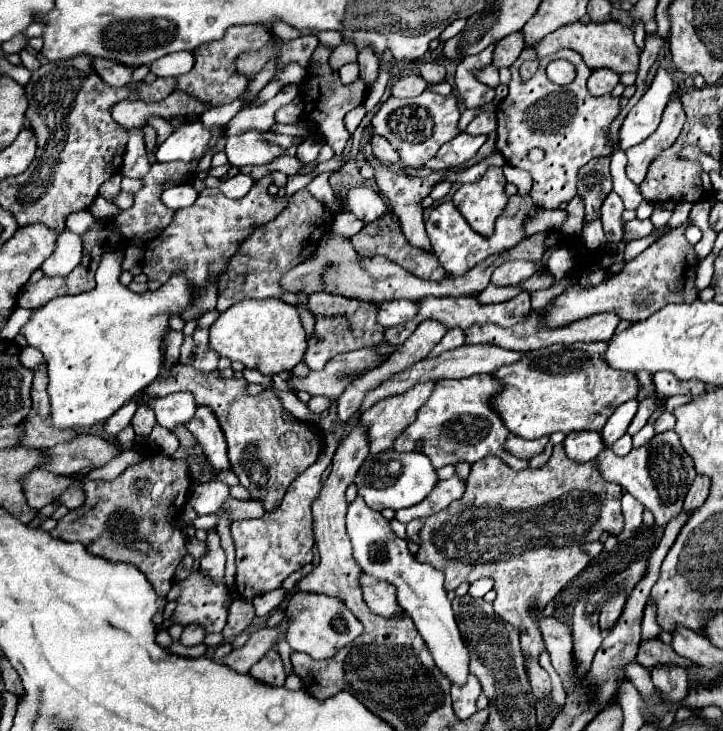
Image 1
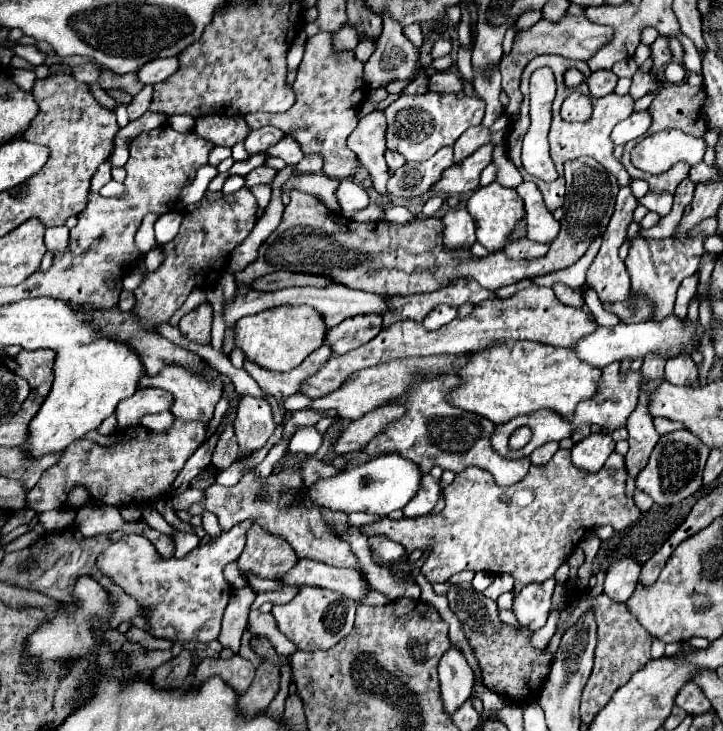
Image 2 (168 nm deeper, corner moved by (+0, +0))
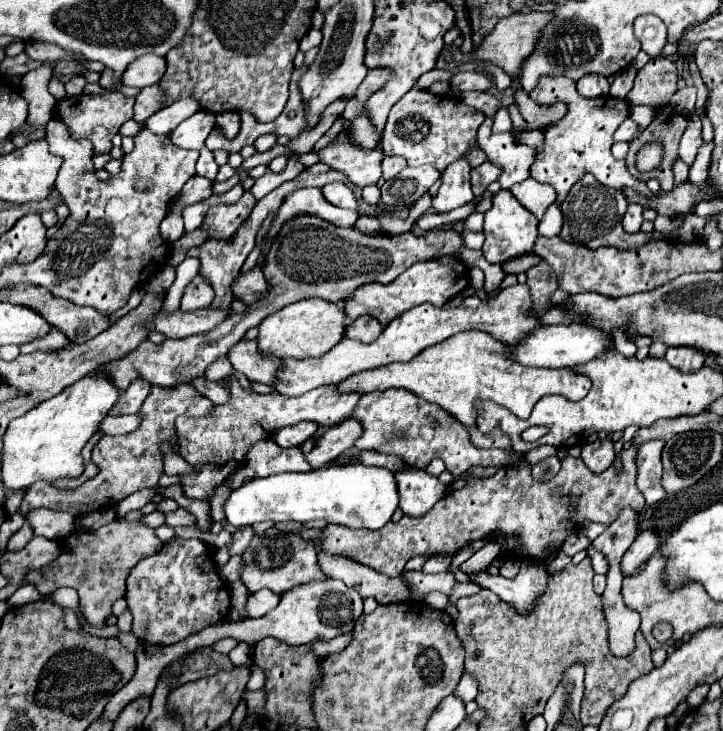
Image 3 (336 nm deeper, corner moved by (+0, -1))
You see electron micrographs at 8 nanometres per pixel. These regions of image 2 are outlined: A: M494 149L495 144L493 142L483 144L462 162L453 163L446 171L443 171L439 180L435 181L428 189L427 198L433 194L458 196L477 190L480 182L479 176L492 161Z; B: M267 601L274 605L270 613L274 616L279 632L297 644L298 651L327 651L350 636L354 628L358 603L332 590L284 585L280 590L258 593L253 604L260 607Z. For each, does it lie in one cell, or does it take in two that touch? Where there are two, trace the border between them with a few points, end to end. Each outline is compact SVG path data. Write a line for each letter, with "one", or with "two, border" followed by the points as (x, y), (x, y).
A: one
B: two, border (300, 587), (290, 600), (274, 605)

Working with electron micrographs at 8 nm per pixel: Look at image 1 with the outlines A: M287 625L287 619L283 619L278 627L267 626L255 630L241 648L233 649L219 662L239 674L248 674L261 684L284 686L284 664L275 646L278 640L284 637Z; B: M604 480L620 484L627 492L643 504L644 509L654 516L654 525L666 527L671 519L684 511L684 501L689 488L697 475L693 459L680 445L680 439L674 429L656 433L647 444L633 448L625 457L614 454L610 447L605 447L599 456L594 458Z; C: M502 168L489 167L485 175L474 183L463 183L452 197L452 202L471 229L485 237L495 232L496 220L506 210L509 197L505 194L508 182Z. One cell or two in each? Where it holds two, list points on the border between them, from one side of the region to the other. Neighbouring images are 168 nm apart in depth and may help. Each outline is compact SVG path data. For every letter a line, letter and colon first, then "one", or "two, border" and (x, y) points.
A: two, border (274, 647), (271, 647), (250, 668), (248, 673)
B: one
C: one

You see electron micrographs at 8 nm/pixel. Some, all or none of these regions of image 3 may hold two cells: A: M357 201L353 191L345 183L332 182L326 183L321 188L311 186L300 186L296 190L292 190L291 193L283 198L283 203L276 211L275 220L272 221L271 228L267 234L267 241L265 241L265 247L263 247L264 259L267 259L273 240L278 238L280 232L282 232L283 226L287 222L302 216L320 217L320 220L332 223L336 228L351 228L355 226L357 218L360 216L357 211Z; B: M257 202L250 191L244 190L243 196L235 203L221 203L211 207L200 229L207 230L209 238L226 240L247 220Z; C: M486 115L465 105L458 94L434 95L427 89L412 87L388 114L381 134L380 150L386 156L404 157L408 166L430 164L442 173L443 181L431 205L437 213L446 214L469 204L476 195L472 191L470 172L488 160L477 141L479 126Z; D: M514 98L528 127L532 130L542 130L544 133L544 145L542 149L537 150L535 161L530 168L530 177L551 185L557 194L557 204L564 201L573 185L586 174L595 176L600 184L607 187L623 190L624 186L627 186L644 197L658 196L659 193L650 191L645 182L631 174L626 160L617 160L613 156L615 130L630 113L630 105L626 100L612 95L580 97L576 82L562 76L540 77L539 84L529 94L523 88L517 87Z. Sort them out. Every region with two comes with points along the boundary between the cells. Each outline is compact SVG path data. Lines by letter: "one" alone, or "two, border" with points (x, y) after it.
A: two, border (320, 188), (320, 192), (336, 206), (356, 210)
B: one
C: two, border (472, 167), (463, 159), (460, 159), (452, 163), (443, 173)
D: two, border (527, 95), (542, 105), (562, 101), (567, 106), (566, 113), (548, 123), (543, 130)

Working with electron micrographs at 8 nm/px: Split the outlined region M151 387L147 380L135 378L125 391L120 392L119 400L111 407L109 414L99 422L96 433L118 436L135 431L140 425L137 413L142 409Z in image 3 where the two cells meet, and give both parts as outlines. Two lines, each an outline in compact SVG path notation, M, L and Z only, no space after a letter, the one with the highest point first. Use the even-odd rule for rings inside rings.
M135 378L125 391L120 392L119 400L111 407L110 415L137 414L139 409L142 409L151 387L147 380Z
M109 413L99 422L96 433L102 433L104 436L126 435L135 431L139 425L140 418L137 414L111 416Z

